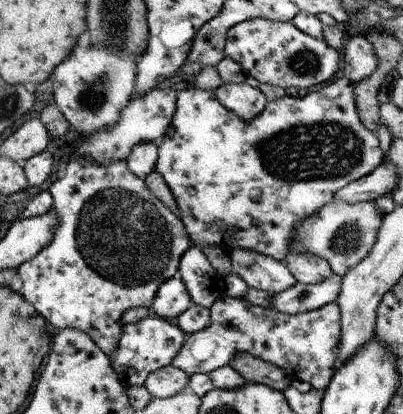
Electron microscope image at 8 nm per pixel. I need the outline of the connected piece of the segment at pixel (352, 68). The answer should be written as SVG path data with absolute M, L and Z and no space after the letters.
M358 35L348 39L344 47L344 61L344 77L348 77L355 85L374 73L378 59L374 47L365 36Z

